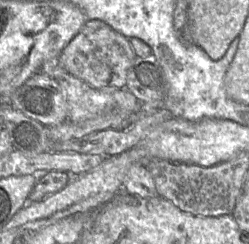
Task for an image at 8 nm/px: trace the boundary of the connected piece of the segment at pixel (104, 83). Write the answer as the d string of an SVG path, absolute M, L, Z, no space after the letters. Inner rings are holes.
M88 20L59 56L62 67L72 76L102 91L125 88L136 54L130 40L100 20Z

